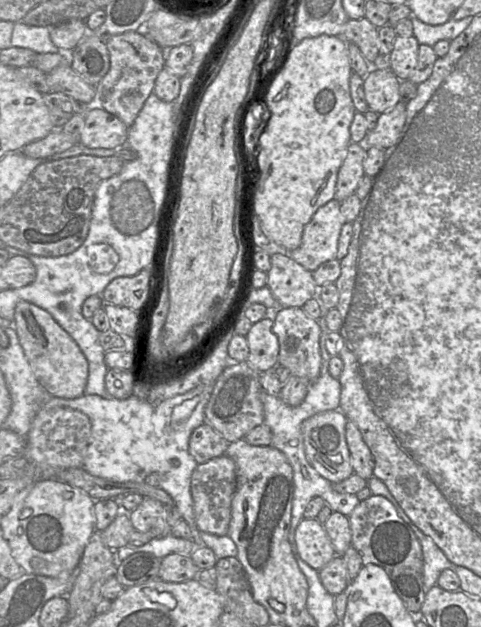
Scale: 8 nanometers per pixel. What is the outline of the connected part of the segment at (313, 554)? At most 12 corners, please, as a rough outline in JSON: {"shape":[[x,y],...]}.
{"shape":[[303,518],[295,530],[301,559],[316,571],[336,556],[323,524]]}

